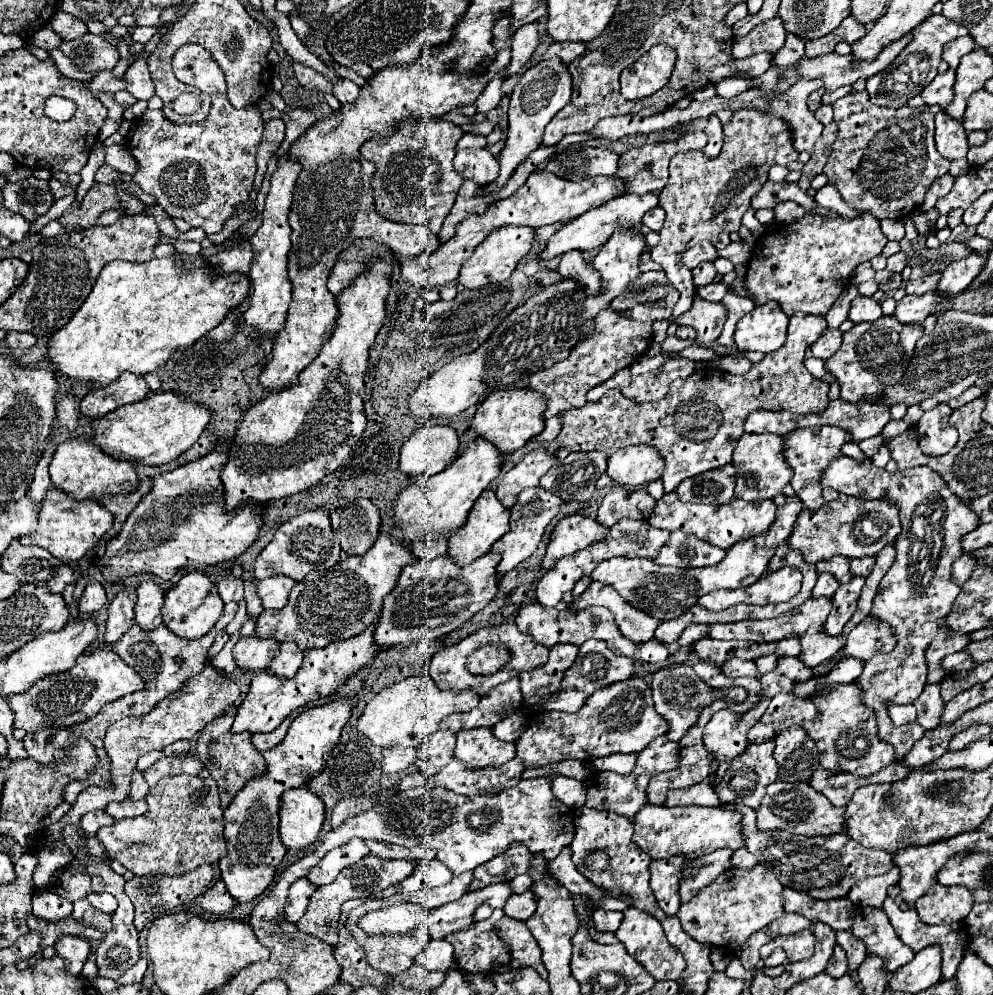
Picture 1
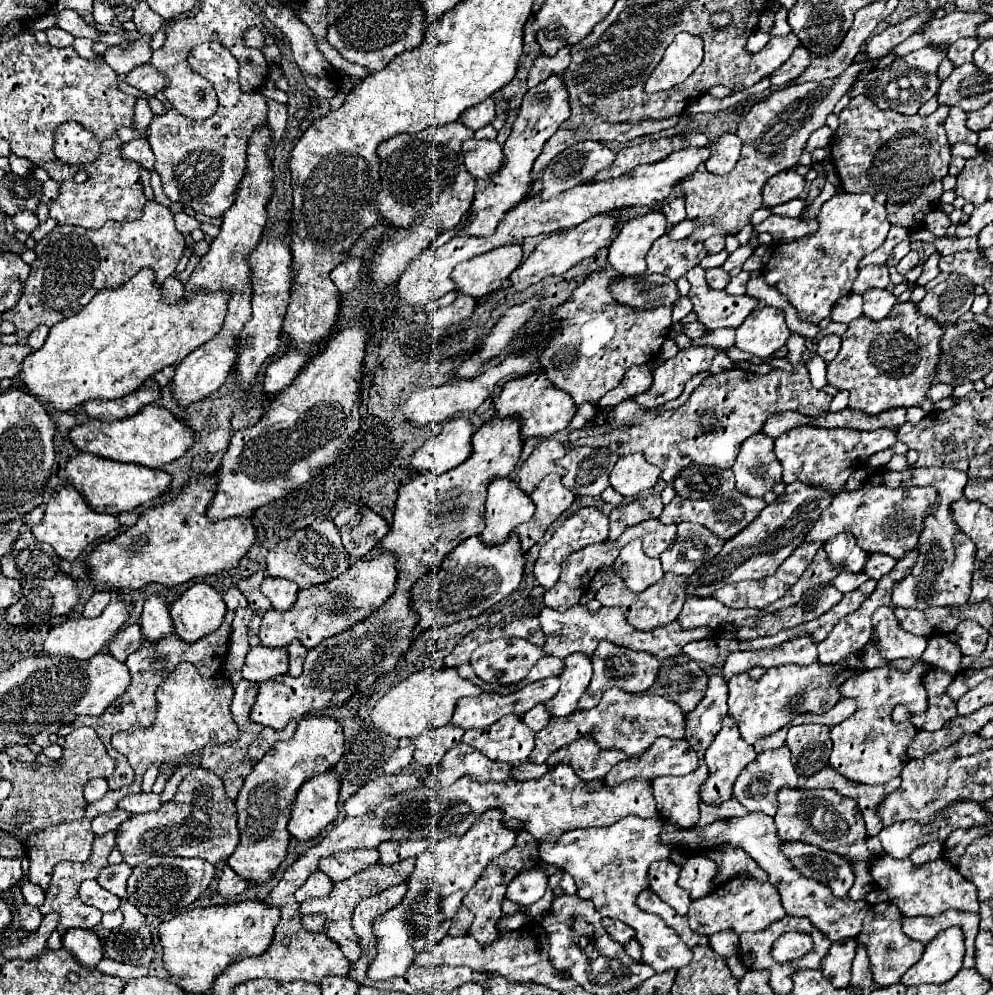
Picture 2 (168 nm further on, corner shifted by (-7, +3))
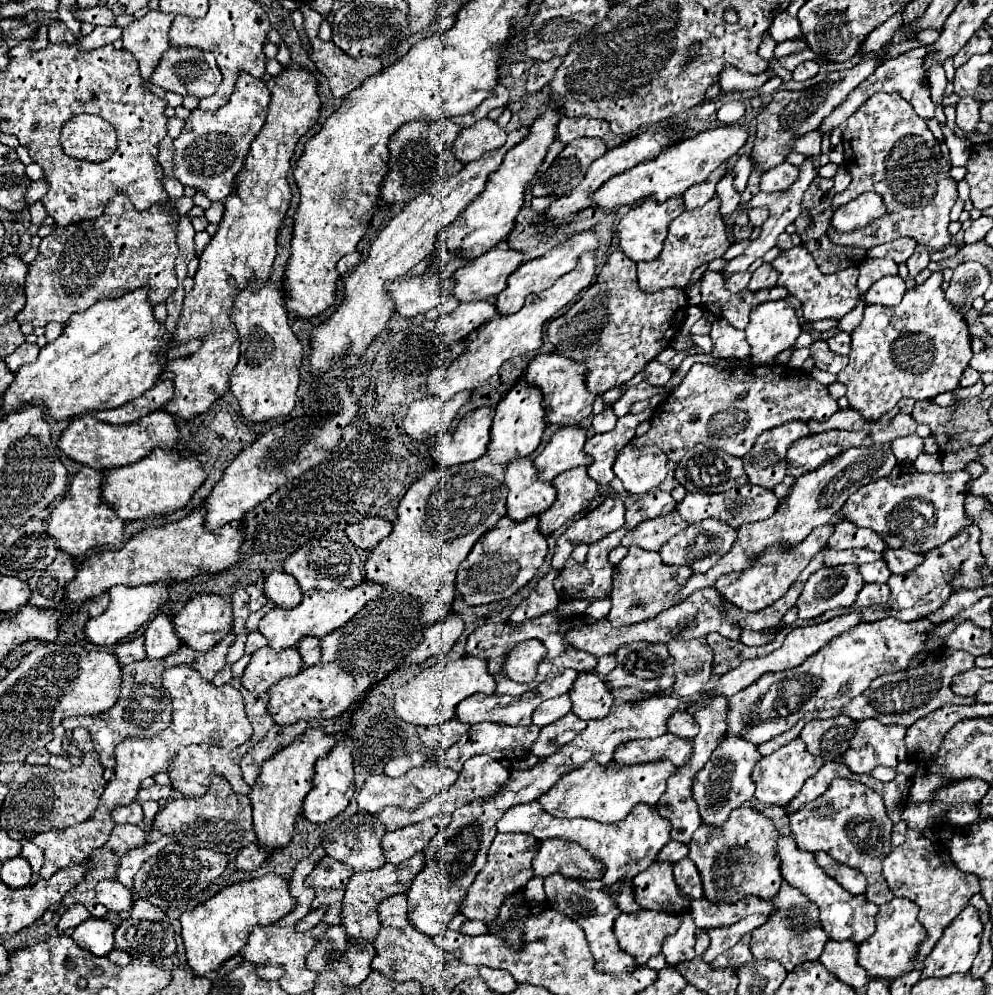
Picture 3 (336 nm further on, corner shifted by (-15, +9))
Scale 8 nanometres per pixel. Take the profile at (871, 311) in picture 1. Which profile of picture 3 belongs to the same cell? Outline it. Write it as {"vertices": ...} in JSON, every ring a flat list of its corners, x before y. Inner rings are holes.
{"vertices":[[895,275,895,277,881,277,871,285,871,289,863,295,867,305,885,305,885,307,895,307,901,303,905,295,905,281]]}

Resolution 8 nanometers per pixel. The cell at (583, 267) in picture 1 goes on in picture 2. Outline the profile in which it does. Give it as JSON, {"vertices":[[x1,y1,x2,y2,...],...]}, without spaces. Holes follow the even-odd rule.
{"vertices":[[663,275,643,277,641,281,637,281,637,277,627,277,623,281,615,281,615,285,611,285,611,291,615,293,619,303,643,309,675,305,675,301,679,299,675,281]]}

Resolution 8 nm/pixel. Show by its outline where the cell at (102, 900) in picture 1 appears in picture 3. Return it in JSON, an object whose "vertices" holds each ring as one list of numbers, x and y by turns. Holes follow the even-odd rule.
{"vertices":[[103,879,95,885,97,903,105,905,111,911,129,911,133,907,133,899,127,887,123,887,115,879]]}

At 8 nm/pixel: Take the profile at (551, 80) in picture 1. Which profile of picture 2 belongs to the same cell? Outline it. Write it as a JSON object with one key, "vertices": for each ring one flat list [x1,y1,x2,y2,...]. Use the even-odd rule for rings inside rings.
{"vertices":[[551,75,547,81,539,83,535,89,529,89,525,93,519,115,513,123,513,131,503,147,501,167,489,177,489,181,477,181,471,211,467,215,467,221,459,227,463,233,475,235,475,237,489,237,495,233,505,213,513,209,529,193,531,169,533,169,535,159,539,157,547,139,569,119,569,115,571,111,567,103,567,91,565,91,561,77]]}

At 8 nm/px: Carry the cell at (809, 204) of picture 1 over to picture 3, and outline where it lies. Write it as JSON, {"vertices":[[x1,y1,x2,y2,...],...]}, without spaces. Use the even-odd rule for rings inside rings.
{"vertices":[[781,163,779,167,773,167,761,175,761,191,763,193,775,193,775,191,785,191,795,183,799,177,799,167,791,163]]}

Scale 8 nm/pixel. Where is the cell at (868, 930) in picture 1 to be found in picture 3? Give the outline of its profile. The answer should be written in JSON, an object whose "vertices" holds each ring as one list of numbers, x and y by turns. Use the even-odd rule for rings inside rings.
{"vertices":[[895,897,891,903,879,907,879,915,875,917,875,921,875,933,859,945,859,965,875,979,899,979,907,971,917,969,919,963,915,961,915,953,927,937,925,927,917,921,917,903]]}

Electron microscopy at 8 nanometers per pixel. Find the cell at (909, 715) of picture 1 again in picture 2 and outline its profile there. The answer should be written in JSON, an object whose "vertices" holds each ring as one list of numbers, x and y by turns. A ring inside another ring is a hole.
{"vertices":[[917,659,911,671,903,673,895,667,871,669,857,673,851,681,843,683,843,697,857,699,857,713,851,715,847,721,835,725,831,729,833,751,829,757,829,765,849,781,865,783,865,785,879,785,887,783,893,777,899,777,903,765,907,765,907,745,911,745,917,729,907,723,895,725,891,719,891,709,897,703,905,703,913,715,923,713,927,709,927,695,923,687,923,673,927,671,927,663]]}

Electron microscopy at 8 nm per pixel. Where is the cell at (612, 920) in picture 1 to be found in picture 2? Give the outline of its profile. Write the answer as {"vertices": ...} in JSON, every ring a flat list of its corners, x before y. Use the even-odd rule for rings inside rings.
{"vertices":[[603,919,603,927,607,929,609,937,621,945,627,945,629,941,635,939,635,929,631,929,629,925,615,921,615,919]]}

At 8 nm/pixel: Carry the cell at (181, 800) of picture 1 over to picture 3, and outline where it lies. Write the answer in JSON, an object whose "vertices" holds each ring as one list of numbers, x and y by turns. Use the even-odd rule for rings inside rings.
{"vertices":[[211,773,209,789,205,795,201,795,199,799,193,797,173,799,171,803,167,803,165,809,161,809,155,815,151,829,175,837,179,845,197,847,197,849,215,849,225,855,233,851,241,851,243,847,251,845,251,841,255,841,249,797,231,791,231,785,221,775,215,773]]}

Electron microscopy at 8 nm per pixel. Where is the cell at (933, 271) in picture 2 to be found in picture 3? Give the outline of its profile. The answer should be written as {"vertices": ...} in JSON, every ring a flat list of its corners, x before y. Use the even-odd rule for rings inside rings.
{"vertices":[[937,271,923,285,909,289,899,305,865,307,863,321,851,333,853,341,851,341,849,365,837,375,837,381,841,381,847,387,849,407,857,409,865,419,883,417,897,405,901,397,933,399,935,395,953,391,959,385,959,377,969,365,969,359,973,357,971,339,963,315,949,301,945,301,945,293,941,291,941,281,943,275]]}

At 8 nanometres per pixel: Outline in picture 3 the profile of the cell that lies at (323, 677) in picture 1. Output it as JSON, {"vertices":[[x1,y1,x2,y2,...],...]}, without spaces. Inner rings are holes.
{"vertices":[[519,379,495,409,491,425,491,447,487,447,487,455,483,455,483,459,475,459,475,463,463,463,459,467,425,471,421,479,407,489,405,497,399,503,393,531,389,533,389,537,379,541,379,545,369,553,365,561,367,579,385,585,383,595,375,601,369,601,343,627,335,629,333,633,321,639,321,661,317,665,305,667,295,677,283,677,269,689,267,711,271,713,277,725,291,725,299,719,337,717,345,713,347,709,351,709,351,705,365,699,373,683,379,683,403,663,405,655,415,649,415,645,423,637,423,631,429,625,447,615,455,599,453,581,461,561,469,555,475,541,491,527,495,527,495,523,505,515,505,469,511,461,531,455,537,449,537,445,541,443,541,435,547,427,543,417,545,411,541,405,541,391,529,387,523,379]]}

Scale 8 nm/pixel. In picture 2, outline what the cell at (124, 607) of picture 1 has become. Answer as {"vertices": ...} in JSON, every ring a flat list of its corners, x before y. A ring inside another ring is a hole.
{"vertices":[[137,623,127,625,121,633,115,635,115,639,109,643,109,653,117,661,125,661,131,653,135,653,141,645,141,629]]}

